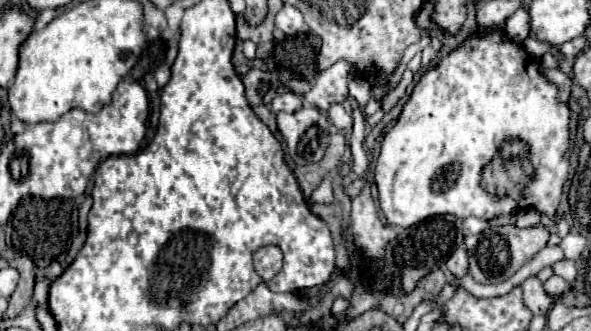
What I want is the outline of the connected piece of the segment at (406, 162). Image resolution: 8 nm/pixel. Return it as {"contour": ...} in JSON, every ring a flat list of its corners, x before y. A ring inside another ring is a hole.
{"contour":[[486,32,486,34,476,34,472,36,470,40,466,40,460,48,456,48,454,52,450,52,436,68,428,70,426,74,422,74,420,82,416,82,412,94,410,94,410,100,406,102,398,122,386,132,384,140,382,140,382,148,380,148,380,154,378,154,378,160,376,160,376,170,374,170,374,180,376,180,376,186,378,186,378,202,380,202,380,208,388,220,390,226,400,226,400,228,408,228,428,216,436,216,436,214,454,214,458,218,466,218,466,216,476,216,476,218,482,218,482,220,490,220,498,214,508,214,512,212,514,208,536,208,540,214,548,214,548,216,556,216,556,210,558,210,558,202,560,202,560,196,562,196,562,186,568,178,568,172,570,172,570,164,568,164,568,158,566,158,566,150,568,150,568,144,570,144,570,130,568,130,568,124,570,124,570,110,566,104,558,102,558,90,554,84,550,84,544,74,540,72,540,60,530,56,518,42,514,40,506,40,500,32],[512,138,520,138,524,142,530,144,530,160,534,164,534,178,532,182,528,184,528,188,522,192,522,196,518,200,514,198,496,198,492,194,488,194,482,186,480,186,480,172,484,168,486,162,490,162,494,156,498,156,498,146,502,144,502,140,512,140]]}

